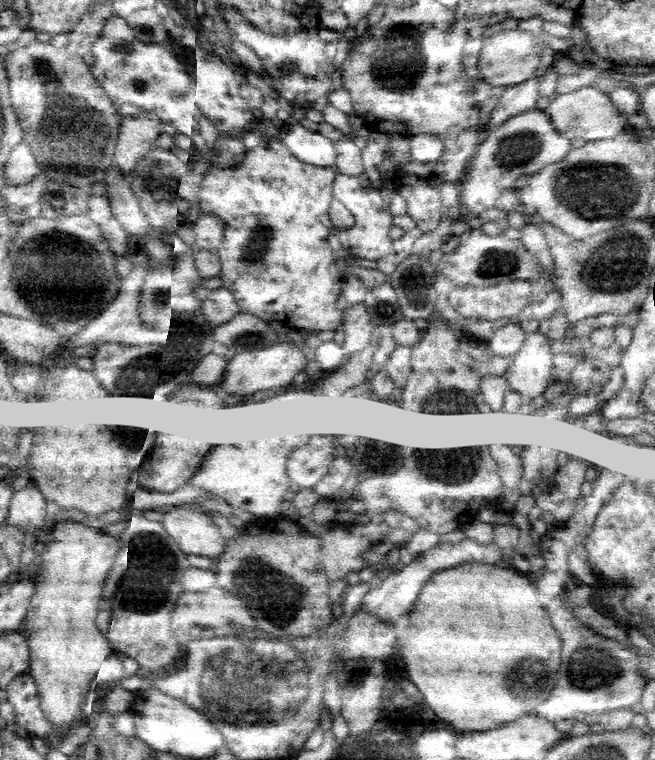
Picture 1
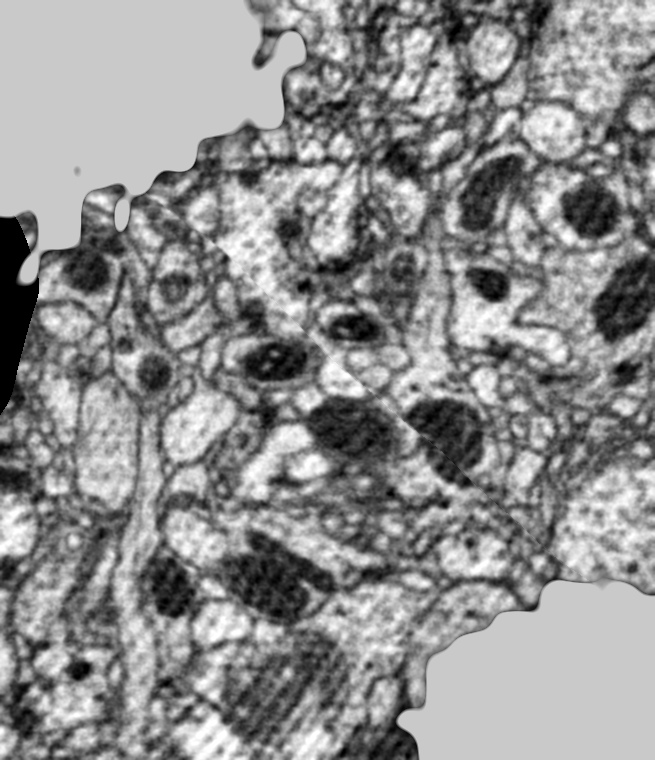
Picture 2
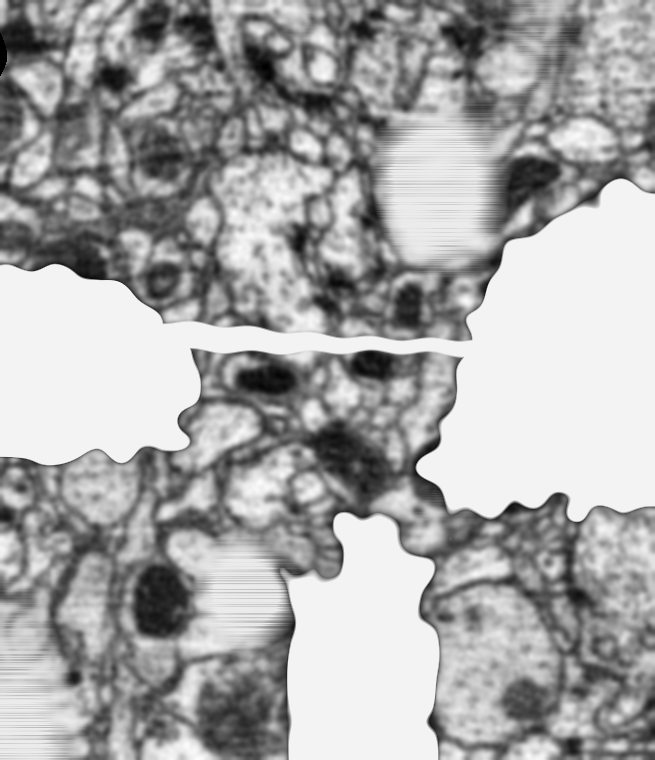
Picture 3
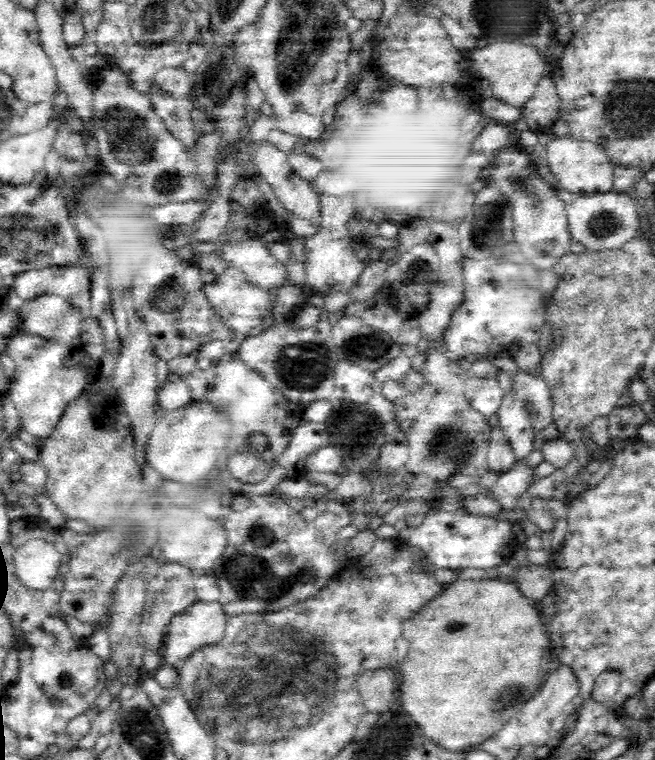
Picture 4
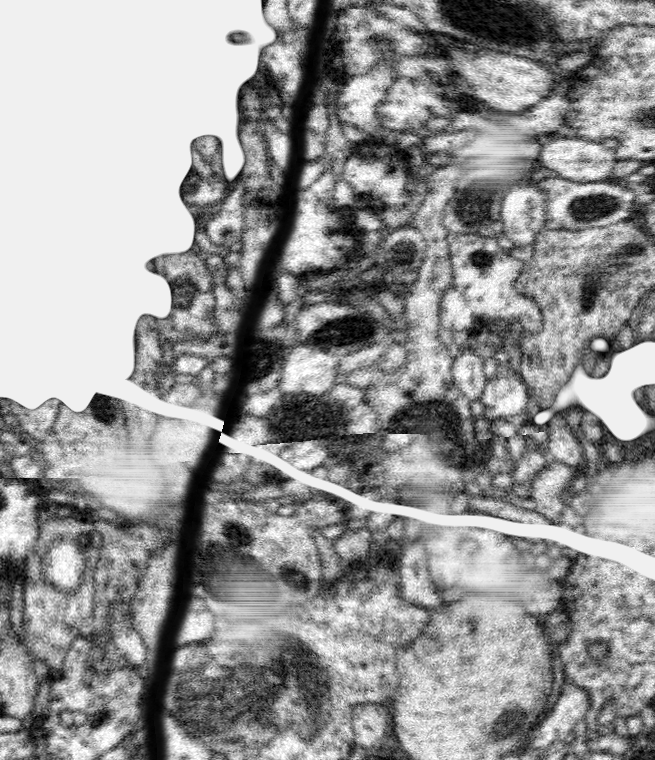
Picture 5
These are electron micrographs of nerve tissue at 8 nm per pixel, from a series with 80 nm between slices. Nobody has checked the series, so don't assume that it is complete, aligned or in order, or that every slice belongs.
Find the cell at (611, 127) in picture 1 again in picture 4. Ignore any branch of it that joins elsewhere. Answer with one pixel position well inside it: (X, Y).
(583, 167)

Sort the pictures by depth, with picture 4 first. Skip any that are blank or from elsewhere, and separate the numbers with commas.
4, 5, 2, 3, 1

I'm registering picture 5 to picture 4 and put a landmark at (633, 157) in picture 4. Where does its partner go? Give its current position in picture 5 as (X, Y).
(639, 157)

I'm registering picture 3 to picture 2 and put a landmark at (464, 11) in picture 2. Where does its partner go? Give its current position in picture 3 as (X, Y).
(472, 25)

